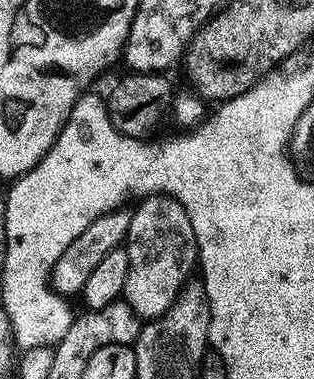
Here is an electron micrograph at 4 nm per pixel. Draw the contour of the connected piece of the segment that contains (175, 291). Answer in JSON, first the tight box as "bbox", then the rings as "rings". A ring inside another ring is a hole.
{"bbox":[121,196,199,322],"rings":[[[145,196],[138,204],[134,207],[125,241],[128,273],[125,274],[121,296],[140,321],[150,322],[164,316],[182,295],[192,279],[191,271],[194,273],[199,263],[199,247],[193,234],[191,216],[185,214],[172,196]]]}

